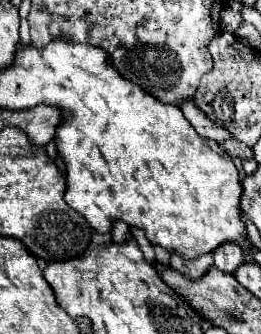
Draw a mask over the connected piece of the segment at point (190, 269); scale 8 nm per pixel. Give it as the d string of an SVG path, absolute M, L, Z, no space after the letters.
M171 253L171 265L173 265L173 269L181 271L183 275L189 275L191 279L197 279L213 265L213 253L201 255L197 259L193 259L193 261L191 259L183 259L177 253Z

